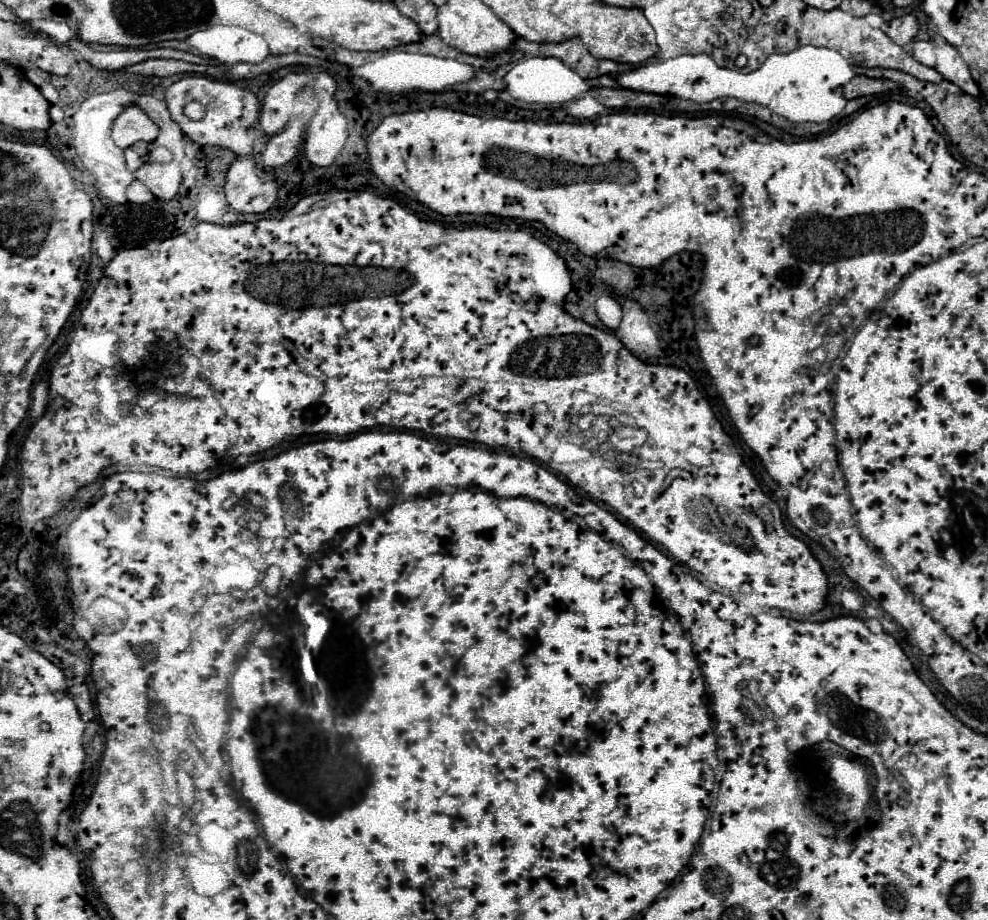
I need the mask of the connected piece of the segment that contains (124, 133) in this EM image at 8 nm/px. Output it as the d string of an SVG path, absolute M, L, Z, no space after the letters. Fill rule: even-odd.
M127 106L113 124L113 142L119 148L129 148L135 142L153 142L157 138L157 126L147 118L139 106Z

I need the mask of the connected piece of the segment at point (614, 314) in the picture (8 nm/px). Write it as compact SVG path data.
M601 296L597 300L597 316L599 320L609 328L609 330L617 330L619 324L621 324L621 318L623 318L623 312L621 312L621 306L609 298L609 296Z

